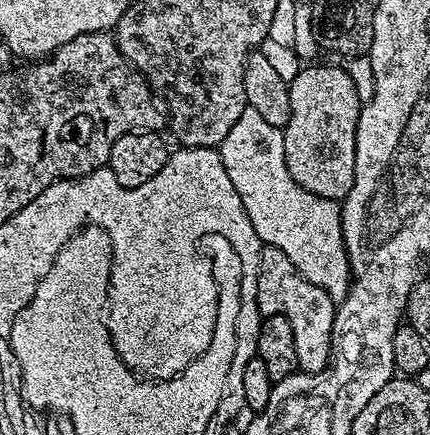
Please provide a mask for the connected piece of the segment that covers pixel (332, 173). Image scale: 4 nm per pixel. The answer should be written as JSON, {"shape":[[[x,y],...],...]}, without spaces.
{"shape":[[[342,64],[339,65],[307,65],[295,78],[289,81],[289,119],[287,124],[282,126],[283,142],[285,143],[285,167],[289,167],[289,175],[293,175],[293,179],[297,184],[312,192],[321,199],[329,199],[342,203],[349,195],[349,191],[355,182],[355,148],[357,147],[357,123],[359,122],[359,110],[361,108],[361,98],[357,95],[357,87],[353,83],[353,79],[347,74],[346,68]]]}

